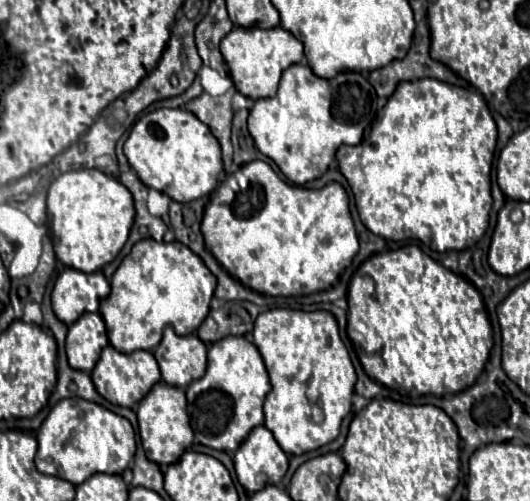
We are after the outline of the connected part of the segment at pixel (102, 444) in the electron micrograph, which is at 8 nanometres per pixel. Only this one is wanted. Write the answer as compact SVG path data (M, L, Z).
M81 397L61 399L39 427L37 441L37 469L67 479L73 485L83 483L93 473L123 473L135 455L135 431L131 423L107 407Z

